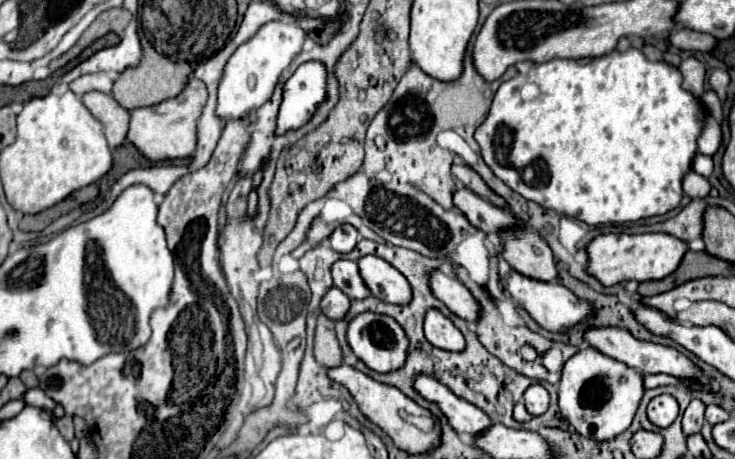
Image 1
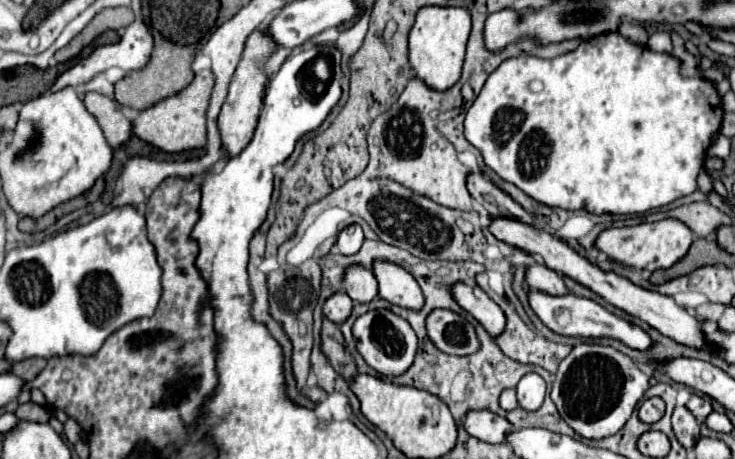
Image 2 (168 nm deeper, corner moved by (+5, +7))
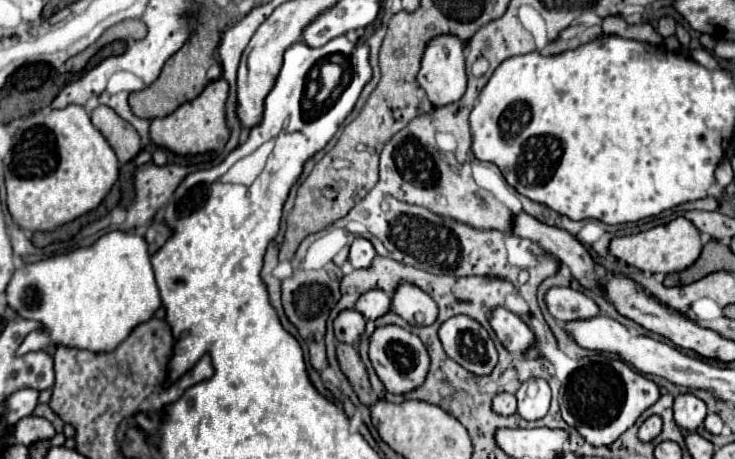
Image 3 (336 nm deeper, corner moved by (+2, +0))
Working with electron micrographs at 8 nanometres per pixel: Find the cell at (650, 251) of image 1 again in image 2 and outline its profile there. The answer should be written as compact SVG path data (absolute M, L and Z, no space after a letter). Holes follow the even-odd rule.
M668 218L654 224L638 224L638 226L626 226L626 228L606 228L596 238L596 248L604 254L608 254L610 260L622 262L632 268L646 268L650 272L660 268L670 268L674 262L678 262L694 242L694 234L688 226L684 226L680 220Z

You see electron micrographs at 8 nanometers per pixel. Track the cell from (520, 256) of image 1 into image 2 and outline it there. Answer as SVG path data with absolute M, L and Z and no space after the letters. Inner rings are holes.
M534 262L526 268L526 284L532 290L542 290L548 294L566 294L566 286L560 274L556 274L554 270L548 270L548 266Z

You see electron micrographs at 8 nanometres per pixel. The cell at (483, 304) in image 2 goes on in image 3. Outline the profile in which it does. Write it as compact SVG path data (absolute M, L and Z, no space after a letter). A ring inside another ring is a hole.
M499 307L499 309L495 309L491 313L489 321L491 321L491 327L495 329L499 341L505 345L505 349L509 353L521 355L527 349L535 347L535 343L537 343L535 335L533 335L529 325L519 315Z

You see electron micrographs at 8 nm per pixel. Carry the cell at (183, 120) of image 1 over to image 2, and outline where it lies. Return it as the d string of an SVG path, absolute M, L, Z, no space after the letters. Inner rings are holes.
M197 53L192 63L192 71L194 79L184 90L138 112L138 116L132 120L132 132L138 138L164 152L184 152L202 148L206 144L206 108L214 86L210 58Z

